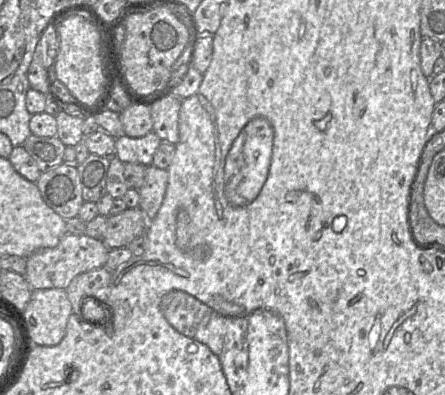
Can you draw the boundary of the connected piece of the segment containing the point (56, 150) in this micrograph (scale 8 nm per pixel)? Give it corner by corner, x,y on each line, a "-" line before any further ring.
29,135
22,146
35,160
40,172
48,171
63,163
65,145
55,136

